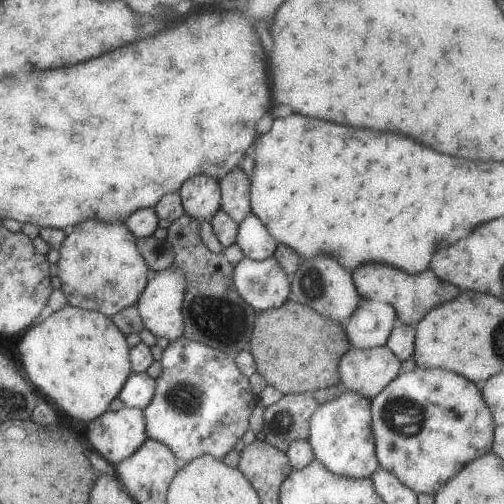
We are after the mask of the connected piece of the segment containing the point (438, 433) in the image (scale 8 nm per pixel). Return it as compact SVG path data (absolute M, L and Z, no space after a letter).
M418 367L412 372L402 373L392 381L389 382L380 394L377 394L371 399L371 415L373 420L373 433L375 436L375 451L377 459L381 464L382 469L390 471L394 474L399 481L418 494L435 494L442 490L443 486L452 480L469 462L480 458L486 452L490 452L493 447L493 438L495 433L496 424L493 419L490 407L484 400L482 391L478 384L473 383L471 380L464 378L458 373L446 369L429 369Z

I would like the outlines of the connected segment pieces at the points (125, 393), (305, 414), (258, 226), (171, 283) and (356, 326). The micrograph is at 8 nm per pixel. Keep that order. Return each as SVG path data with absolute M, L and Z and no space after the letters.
M132 373L124 383L117 396L126 407L144 410L152 402L155 391L155 380L148 373Z
M288 393L278 402L267 406L263 422L267 443L286 453L292 442L307 439L311 416L320 405L321 403L317 401L317 398L314 398L313 393Z
M252 212L239 222L237 244L246 258L255 261L272 257L278 246L266 225Z
M168 268L151 273L148 284L140 295L136 308L139 310L145 328L150 330L157 338L162 337L174 342L177 338L183 336L185 324L182 307L185 290L186 277L181 270L175 269L172 271L171 268Z
M364 300L344 327L352 347L371 349L383 347L397 323L397 312L391 304Z

